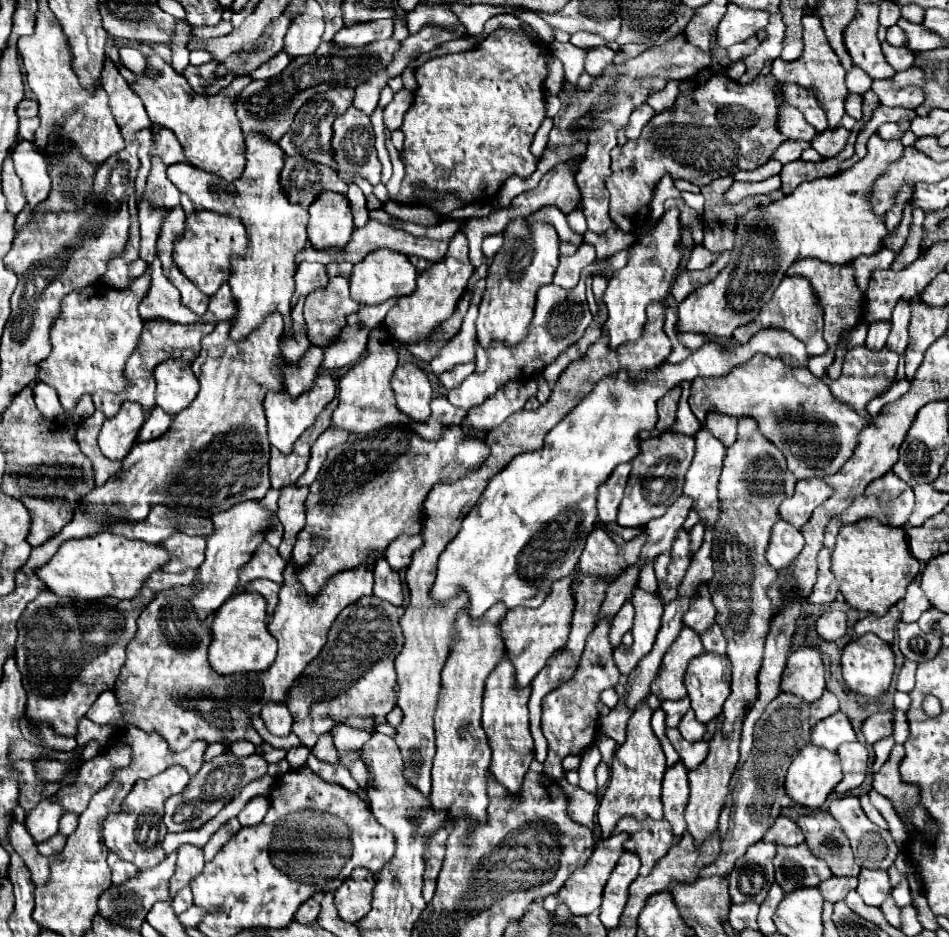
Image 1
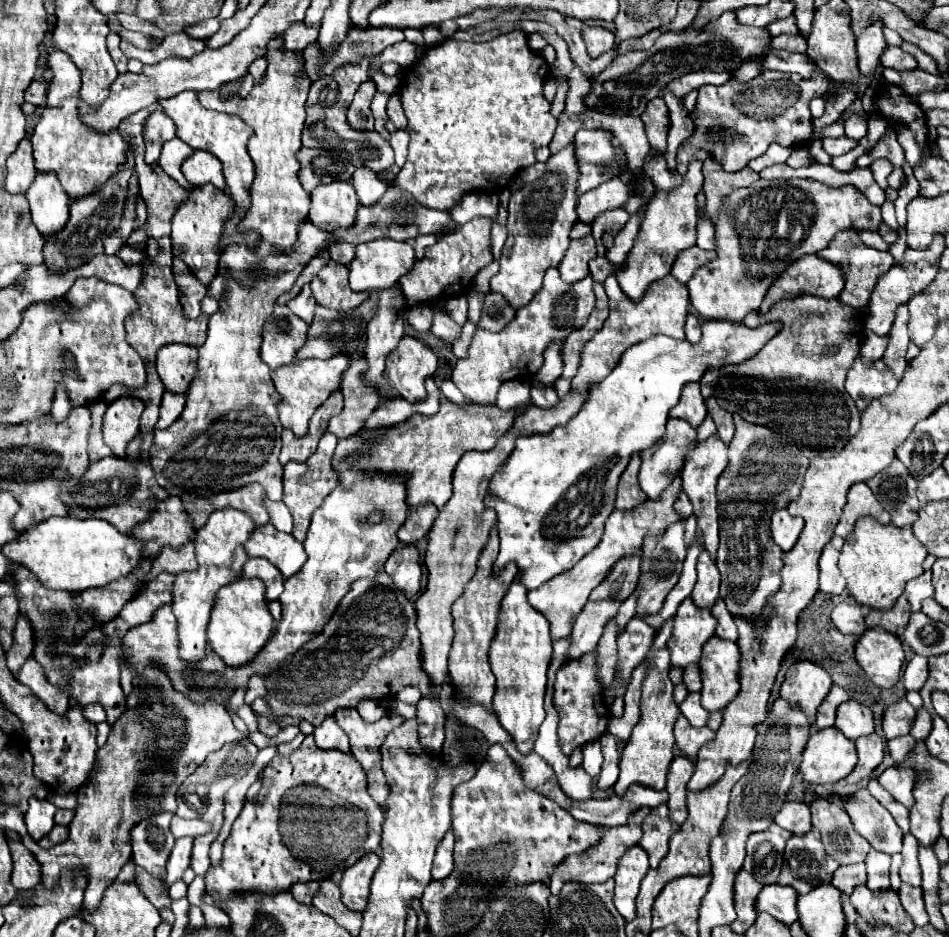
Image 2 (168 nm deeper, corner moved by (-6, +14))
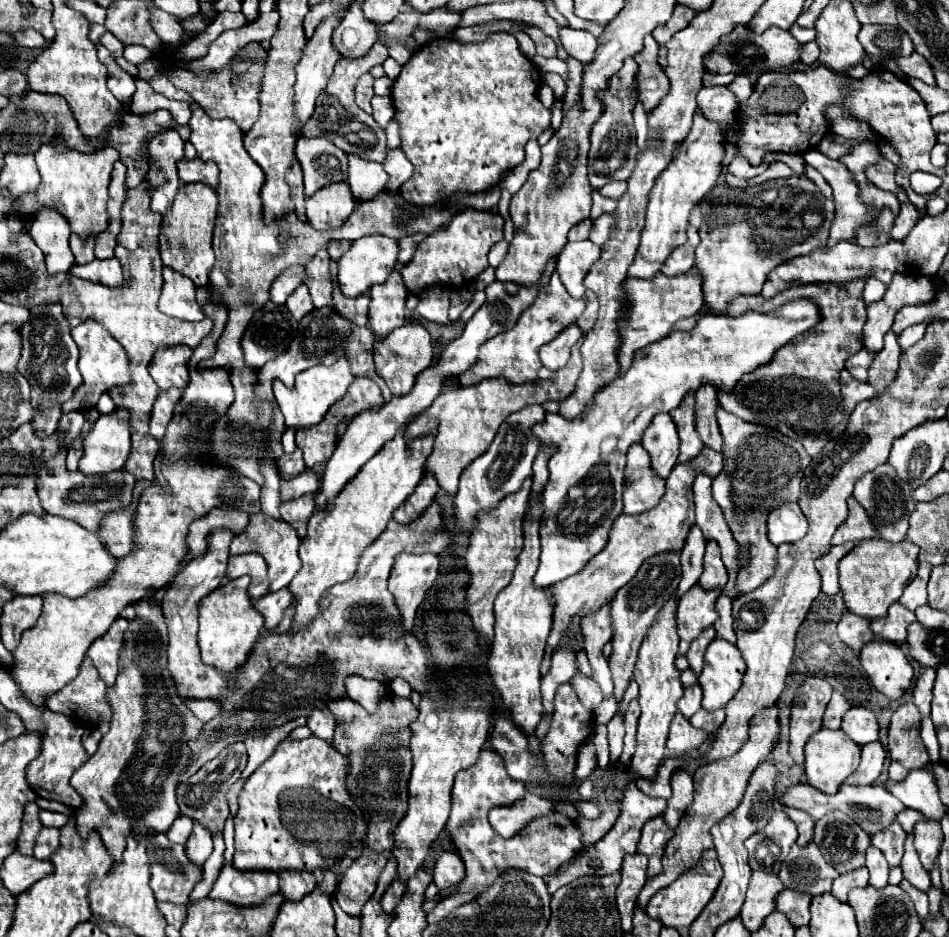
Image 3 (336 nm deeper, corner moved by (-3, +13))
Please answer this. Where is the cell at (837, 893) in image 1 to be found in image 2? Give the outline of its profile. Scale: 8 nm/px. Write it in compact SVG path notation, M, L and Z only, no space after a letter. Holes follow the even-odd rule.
M852 864L852 866L840 866L834 872L832 884L844 892L844 894L852 894L852 890L860 884L866 884L866 866L864 864Z

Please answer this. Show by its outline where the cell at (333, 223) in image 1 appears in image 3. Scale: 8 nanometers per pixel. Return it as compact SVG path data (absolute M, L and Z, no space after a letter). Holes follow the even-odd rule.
M331 183L307 197L307 221L317 231L341 227L353 213L355 197L347 183Z

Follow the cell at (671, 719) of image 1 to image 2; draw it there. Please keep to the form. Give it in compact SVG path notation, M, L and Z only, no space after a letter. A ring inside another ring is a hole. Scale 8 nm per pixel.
M690 664L686 670L684 670L684 684L688 688L688 692L700 692L700 686L702 686L702 680L700 680L700 666L698 664Z

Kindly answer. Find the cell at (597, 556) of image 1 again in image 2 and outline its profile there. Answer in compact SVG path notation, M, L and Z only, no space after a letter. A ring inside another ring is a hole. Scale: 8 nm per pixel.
M632 556L632 558L624 558L620 560L612 574L590 594L590 600L608 600L608 598L616 598L620 602L624 602L636 588L640 576L640 556Z

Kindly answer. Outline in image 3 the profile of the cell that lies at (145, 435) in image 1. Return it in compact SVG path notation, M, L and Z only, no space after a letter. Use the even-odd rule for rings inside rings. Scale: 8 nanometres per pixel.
M173 387L169 391L159 391L159 397L151 411L151 425L149 425L149 433L155 439L163 439L165 429L167 429L169 421L173 419L177 403L181 403L181 391L177 387Z

